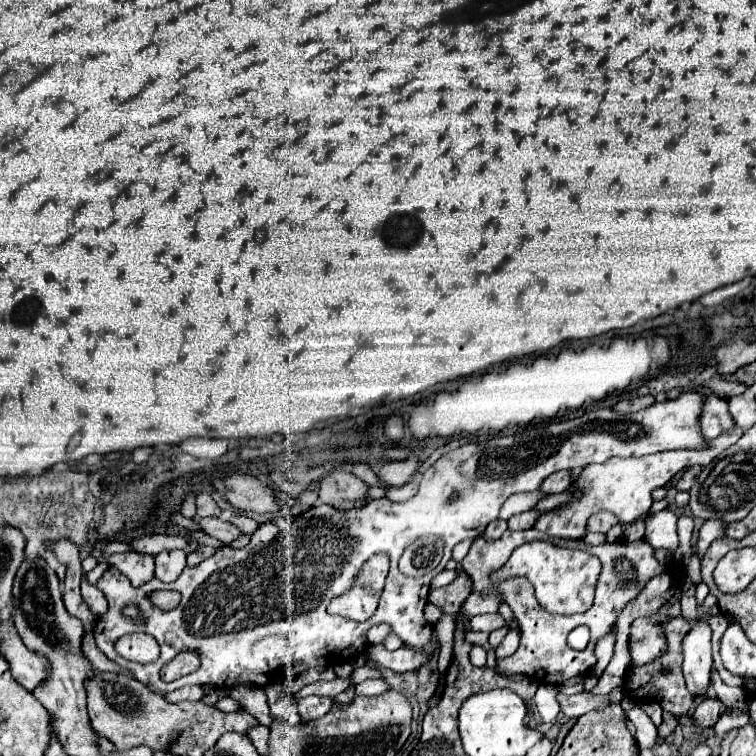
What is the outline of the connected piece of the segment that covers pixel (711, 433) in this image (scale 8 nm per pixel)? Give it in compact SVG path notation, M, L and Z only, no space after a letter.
M709 395L705 399L705 407L703 407L703 417L701 417L701 425L703 425L703 433L709 439L719 437L725 431L731 431L735 427L735 421L729 413L727 407L727 399L721 399L717 395Z

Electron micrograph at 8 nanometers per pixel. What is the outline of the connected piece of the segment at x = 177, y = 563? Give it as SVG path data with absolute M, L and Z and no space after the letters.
M163 551L155 555L155 577L165 583L175 581L185 565L185 551Z

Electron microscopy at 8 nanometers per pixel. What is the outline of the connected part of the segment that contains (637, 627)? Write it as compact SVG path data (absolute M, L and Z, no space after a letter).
M677 599L675 605L669 609L669 613L665 617L661 616L655 622L649 621L645 617L633 621L631 637L629 637L631 665L645 665L663 653L665 637L663 637L663 629L659 629L659 623L669 621L679 615L681 615L681 605L680 599Z

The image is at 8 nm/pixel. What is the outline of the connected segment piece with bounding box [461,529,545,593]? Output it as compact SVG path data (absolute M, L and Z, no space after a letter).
M535 529L507 531L501 535L501 539L495 539L495 541L487 541L483 535L479 535L473 539L473 545L469 553L465 555L465 559L461 561L461 567L469 573L473 581L473 589L477 593L485 593L493 589L489 581L489 573L499 569L509 559L513 549L517 549L523 543L543 539L543 537L545 535Z

